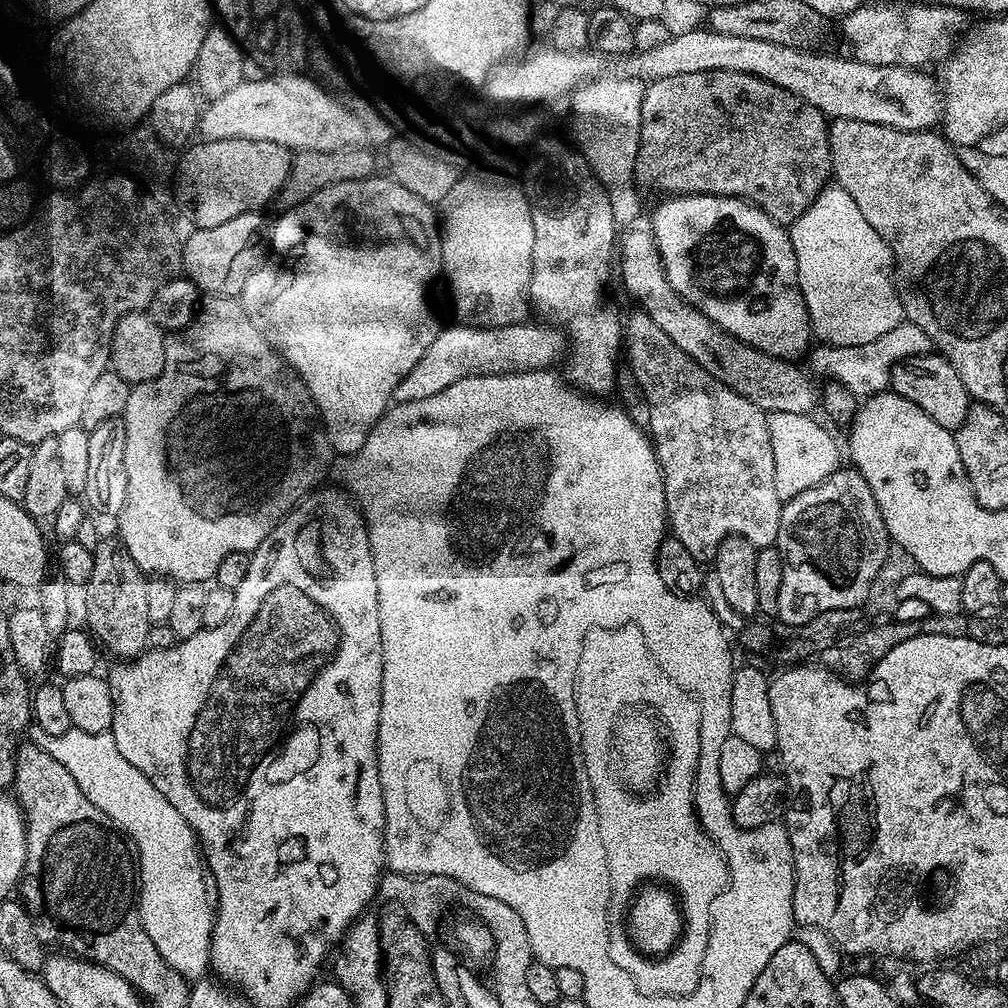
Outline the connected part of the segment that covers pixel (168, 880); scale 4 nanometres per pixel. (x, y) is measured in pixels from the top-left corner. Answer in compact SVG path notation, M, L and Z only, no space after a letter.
M73 730L57 736L44 736L42 747L46 754L66 766L86 798L135 842L136 850L140 853L140 921L144 924L146 934L165 962L184 976L185 980L195 982L201 979L210 968L214 908L210 903L210 884L206 879L202 852L186 818L182 818L182 814L178 814L178 810L174 810L174 806L162 798L154 782L150 782L150 778L146 778L138 766L130 766L130 762L122 758L118 742L114 742L109 733L86 734Z

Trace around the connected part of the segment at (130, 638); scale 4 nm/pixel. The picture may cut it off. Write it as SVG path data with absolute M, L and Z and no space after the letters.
M100 546L95 550L96 569L94 574L90 574L90 582L86 586L89 624L87 627L103 647L105 644L114 655L120 656L116 658L127 662L141 655L149 647L148 635L154 631L149 617L147 594L150 580L123 547L115 547Z

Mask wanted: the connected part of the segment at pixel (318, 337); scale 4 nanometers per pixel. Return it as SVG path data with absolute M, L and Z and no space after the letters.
M373 174L364 180L332 184L299 204L294 210L279 213L275 217L276 224L274 220L270 228L270 251L264 263L254 270L254 274L250 274L250 278L246 278L246 286L238 297L246 310L246 318L254 322L254 330L258 330L262 338L266 338L268 345L291 366L293 372L308 388L333 453L355 454L362 447L374 425L383 418L393 403L392 395L398 382L402 382L402 378L406 378L406 374L414 370L418 358L426 354L430 342L434 342L442 327L441 321L436 321L436 316L428 305L428 287L431 286L432 279L436 275L439 277L442 272L437 209L418 198L418 194L410 194L410 190L406 190L406 186L402 186L396 180L387 175L380 175Z

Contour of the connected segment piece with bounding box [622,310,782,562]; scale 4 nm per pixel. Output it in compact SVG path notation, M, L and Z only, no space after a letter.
M636 310L629 320L627 317L626 331L623 333L622 340L626 345L626 364L632 368L634 377L637 378L639 386L645 392L645 398L650 406L650 422L646 428L650 433L650 439L656 449L656 457L664 475L664 510L666 524L671 535L678 542L682 542L682 546L686 546L686 550L690 550L690 554L697 562L715 561L718 546L727 536L746 538L758 550L773 547L778 538L782 501L778 498L778 490L774 490L774 446L770 446L767 415L761 408L754 406L754 402L742 398L742 394L728 388L720 380L715 380L700 360L692 360L685 352L678 350L678 346L674 346L674 342L670 342L670 338L666 338L666 334L662 334L658 322L654 322L654 318L647 316L643 310Z

